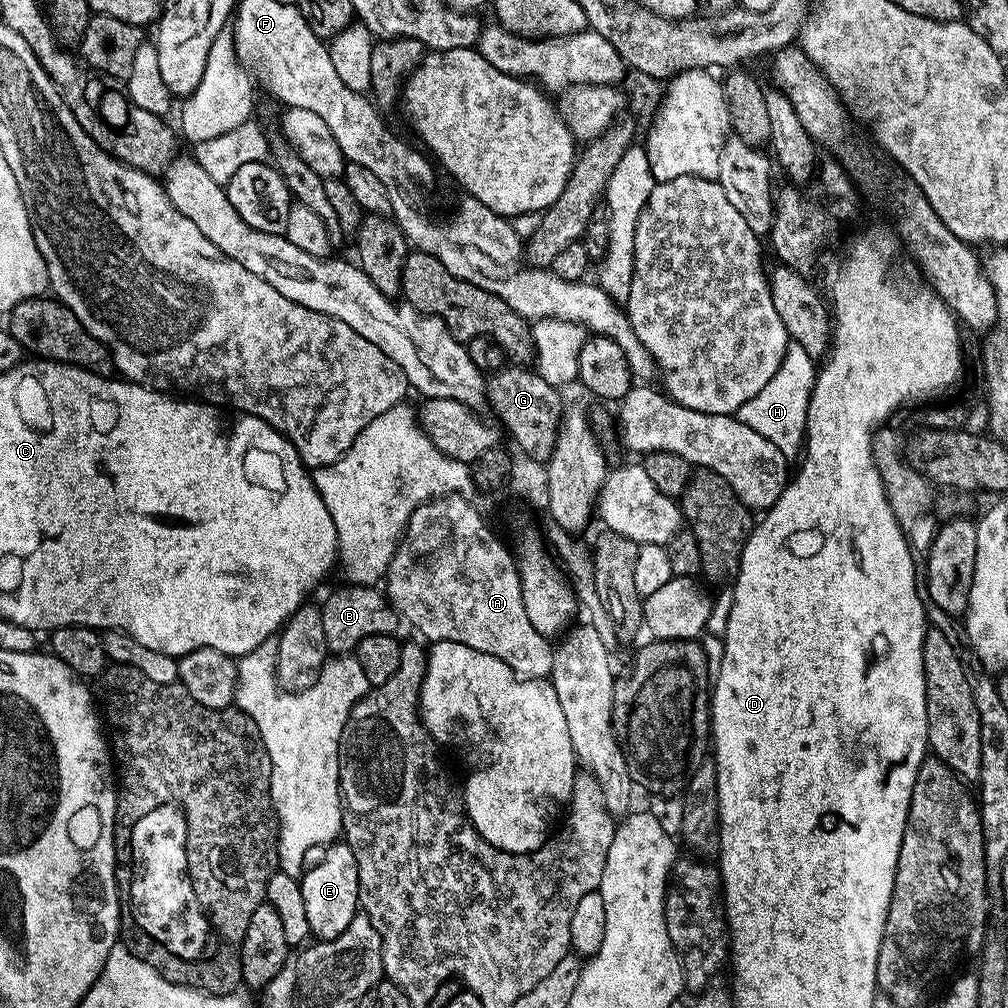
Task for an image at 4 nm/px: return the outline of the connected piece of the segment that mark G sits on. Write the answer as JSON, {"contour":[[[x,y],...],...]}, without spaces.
{"contour":[[[505,366],[493,372],[486,380],[486,400],[496,411],[499,423],[512,435],[516,448],[530,458],[547,462],[556,445],[556,431],[560,429],[562,403],[561,389],[546,382],[540,373],[528,366]]]}

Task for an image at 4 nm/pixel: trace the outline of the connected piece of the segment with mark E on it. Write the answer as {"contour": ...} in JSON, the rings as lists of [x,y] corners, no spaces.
{"contour":[[[333,842],[320,854],[320,861],[317,864],[309,863],[299,877],[308,931],[317,941],[338,938],[338,934],[342,934],[342,930],[354,922],[360,908],[358,862],[354,862],[354,850],[350,850],[347,842]]]}

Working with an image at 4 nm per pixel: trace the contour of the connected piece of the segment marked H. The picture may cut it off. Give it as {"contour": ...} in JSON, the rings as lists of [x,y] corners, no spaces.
{"contour":[[[789,343],[786,354],[782,358],[782,366],[778,366],[778,374],[750,398],[735,413],[737,420],[741,420],[750,430],[758,430],[762,438],[774,442],[778,450],[782,450],[785,456],[795,457],[796,451],[801,451],[802,445],[806,440],[806,429],[808,426],[808,403],[812,387],[816,381],[817,365],[806,350],[802,350],[800,344]]]}

